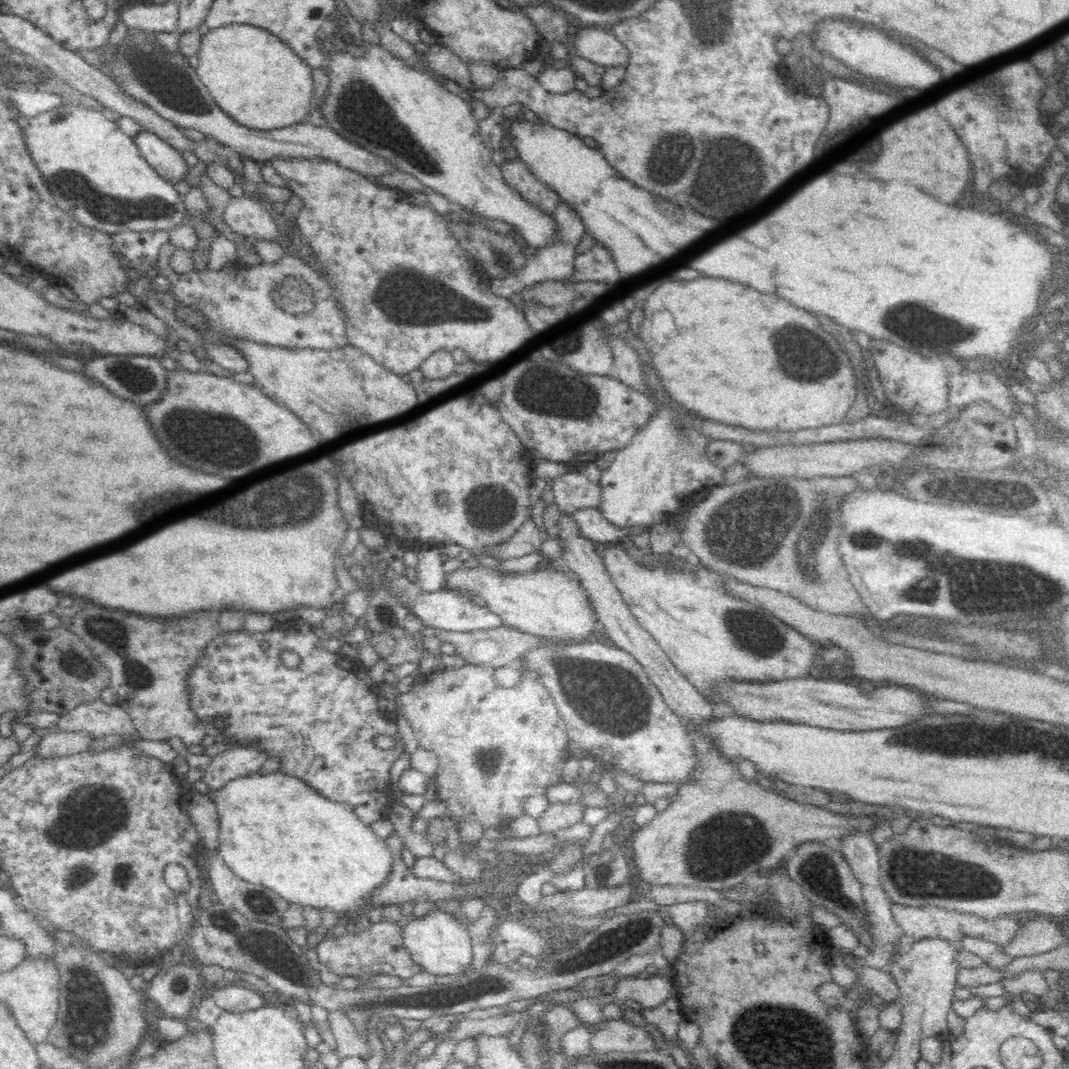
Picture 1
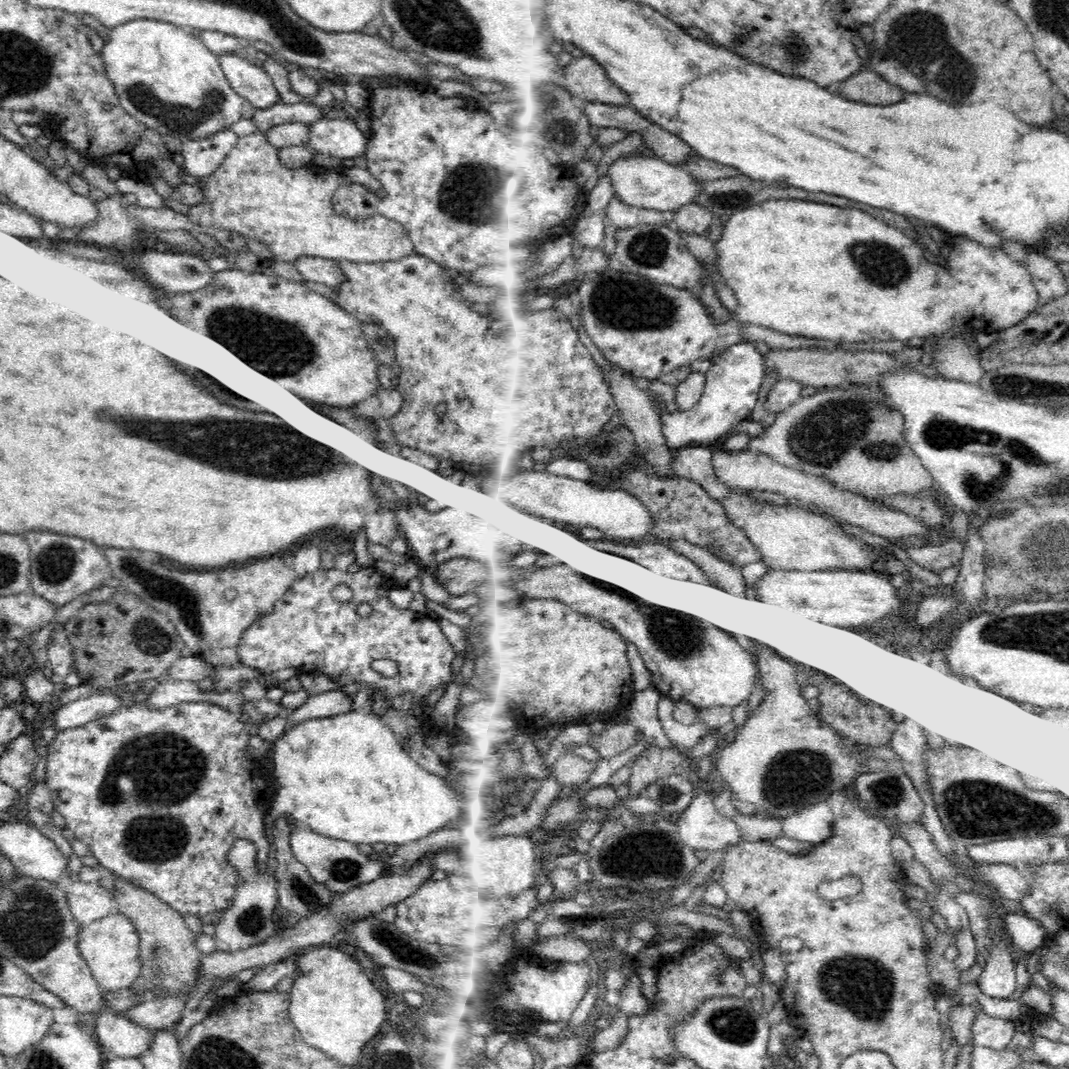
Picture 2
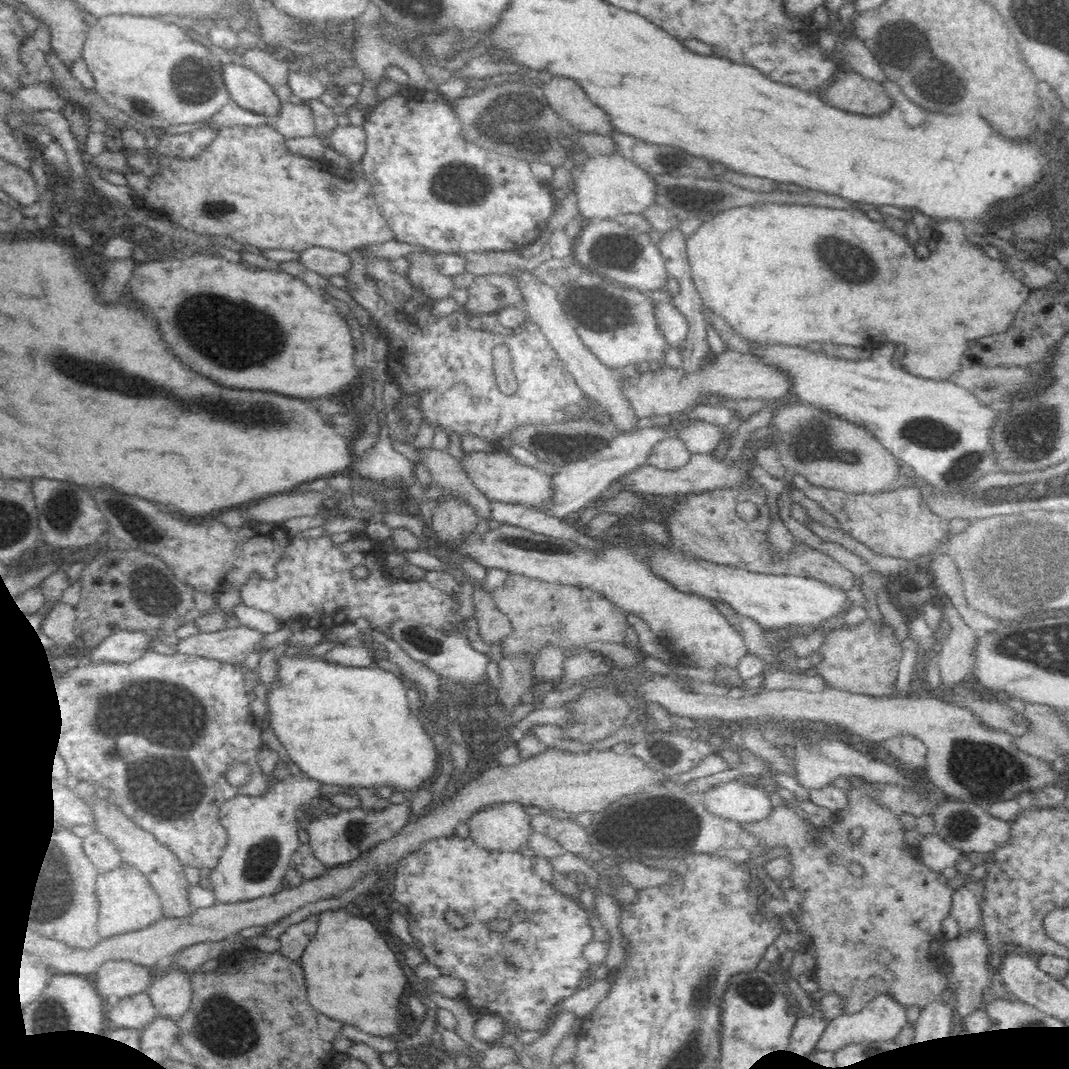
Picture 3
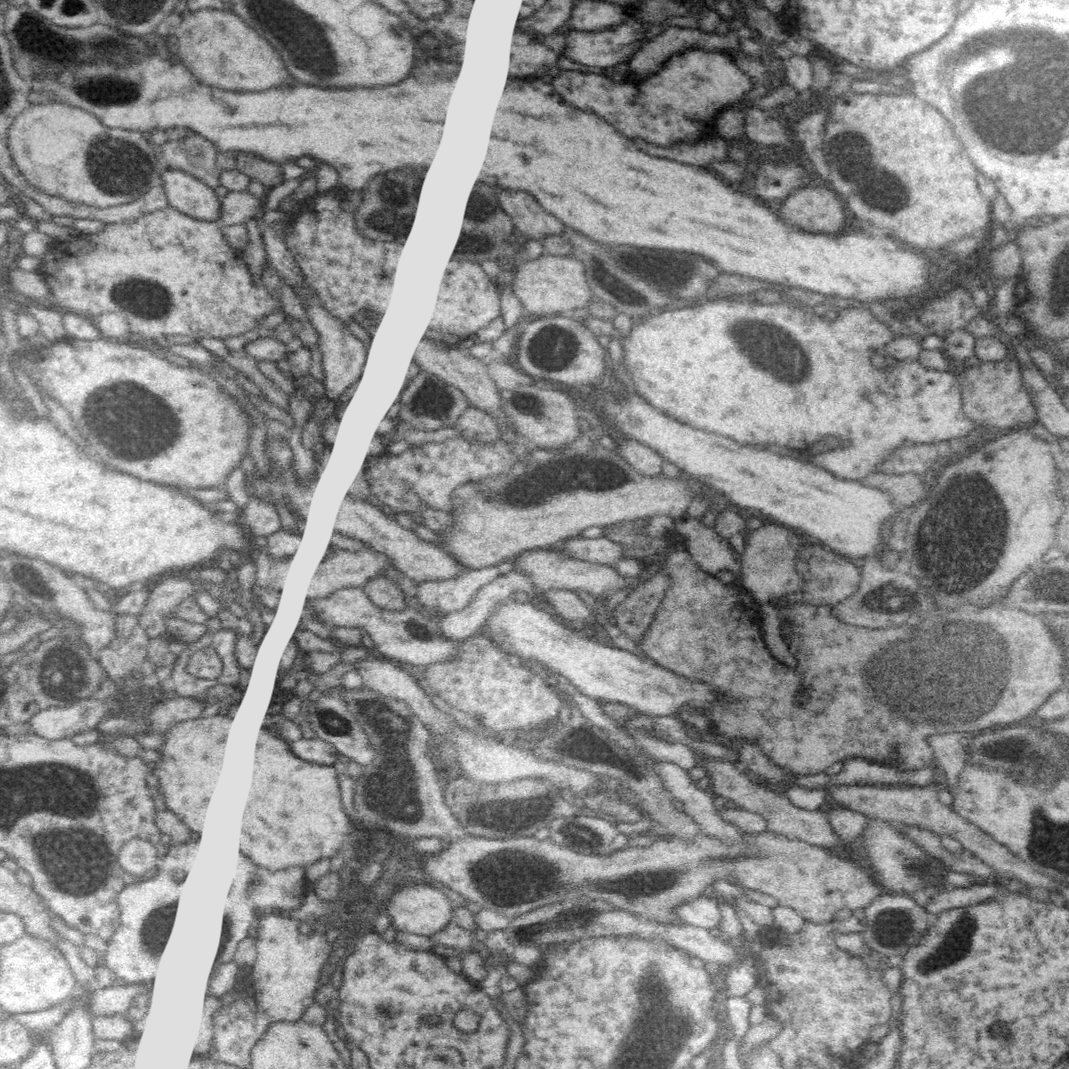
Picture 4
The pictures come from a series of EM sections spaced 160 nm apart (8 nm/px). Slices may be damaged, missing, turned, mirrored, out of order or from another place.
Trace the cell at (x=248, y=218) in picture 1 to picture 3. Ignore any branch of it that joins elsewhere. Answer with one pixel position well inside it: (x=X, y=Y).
(x=349, y=140)

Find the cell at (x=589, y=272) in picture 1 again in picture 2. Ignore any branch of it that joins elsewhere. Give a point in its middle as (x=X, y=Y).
(x=590, y=230)

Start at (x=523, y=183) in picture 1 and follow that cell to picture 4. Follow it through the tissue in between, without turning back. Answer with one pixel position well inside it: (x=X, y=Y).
(x=528, y=215)

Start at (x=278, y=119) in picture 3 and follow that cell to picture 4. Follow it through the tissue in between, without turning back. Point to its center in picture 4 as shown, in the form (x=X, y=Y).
(x=236, y=208)

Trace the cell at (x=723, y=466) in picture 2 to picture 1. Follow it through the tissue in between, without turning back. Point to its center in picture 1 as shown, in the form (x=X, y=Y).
(x=996, y=688)

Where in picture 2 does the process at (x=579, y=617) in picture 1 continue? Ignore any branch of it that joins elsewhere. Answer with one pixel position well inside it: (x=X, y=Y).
(x=624, y=519)

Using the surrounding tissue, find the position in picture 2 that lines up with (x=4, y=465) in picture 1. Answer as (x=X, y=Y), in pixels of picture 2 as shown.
(x=61, y=398)

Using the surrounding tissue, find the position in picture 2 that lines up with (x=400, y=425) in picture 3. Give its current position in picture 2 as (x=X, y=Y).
(x=408, y=442)

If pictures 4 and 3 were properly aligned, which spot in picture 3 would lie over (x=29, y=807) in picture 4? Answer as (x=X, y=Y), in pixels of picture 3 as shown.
(x=121, y=725)

